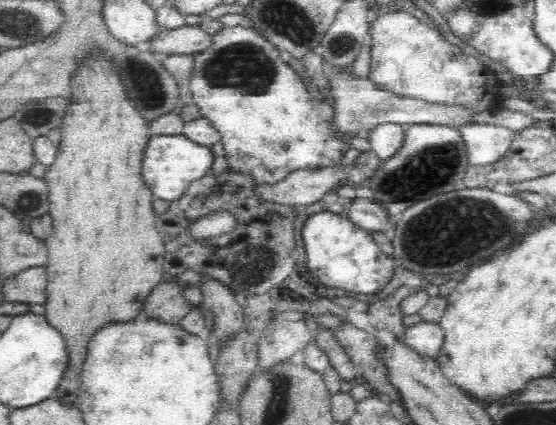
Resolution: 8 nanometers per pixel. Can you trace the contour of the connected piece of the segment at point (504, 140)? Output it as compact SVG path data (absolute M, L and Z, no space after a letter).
M468 124L458 128L466 145L467 157L474 166L492 164L502 158L514 139L507 127L492 124Z

